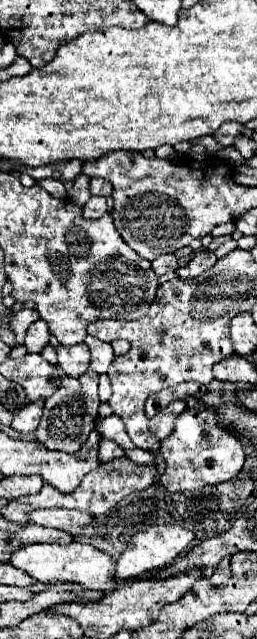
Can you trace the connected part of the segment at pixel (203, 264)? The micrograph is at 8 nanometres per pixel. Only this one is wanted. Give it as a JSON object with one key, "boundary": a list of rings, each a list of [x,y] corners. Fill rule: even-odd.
{"boundary":[[[210,250],[196,252],[194,258],[192,258],[186,266],[182,266],[182,268],[176,270],[176,274],[178,274],[180,278],[196,278],[196,276],[200,276],[202,272],[206,272],[208,268],[212,268],[212,266],[216,264],[216,260],[218,260],[218,258],[216,258],[214,252],[210,252]]]}

